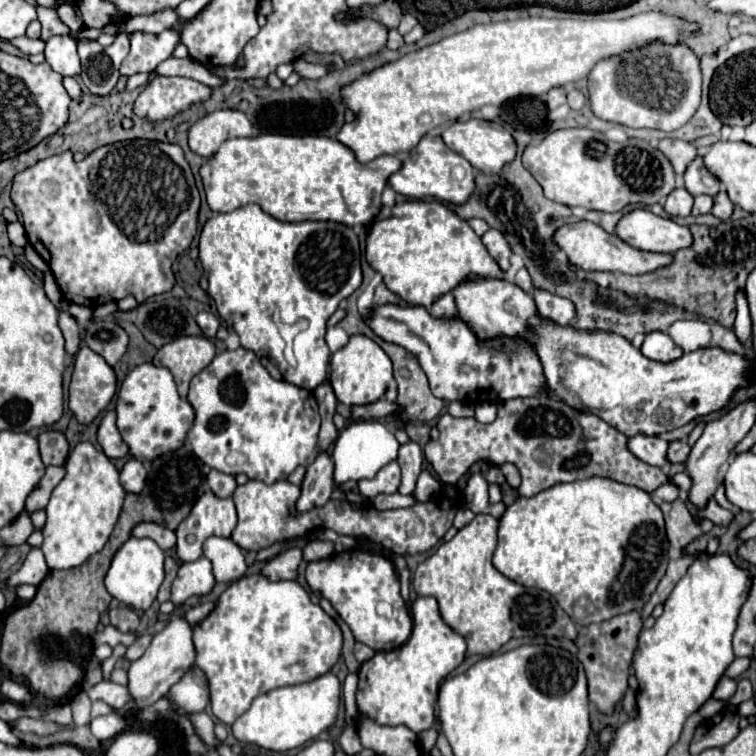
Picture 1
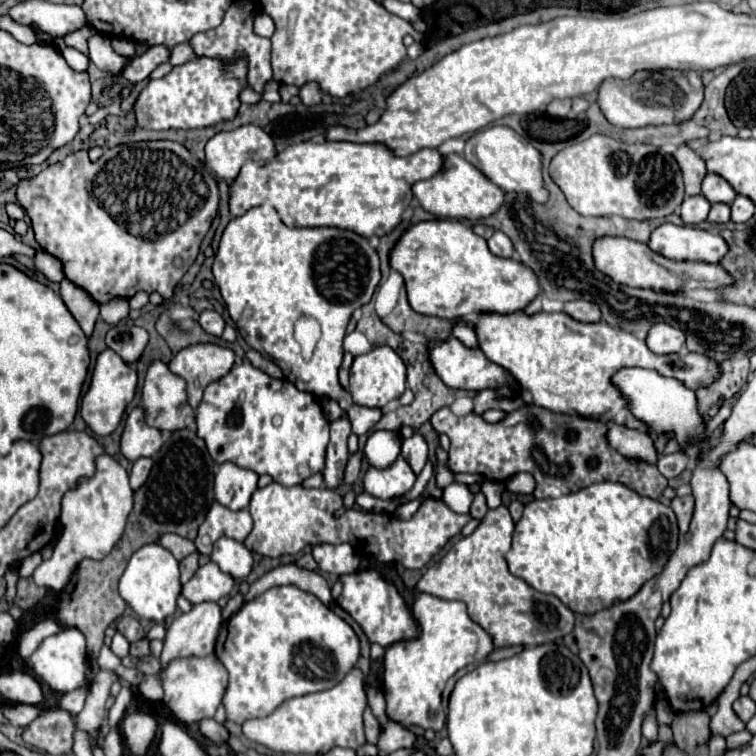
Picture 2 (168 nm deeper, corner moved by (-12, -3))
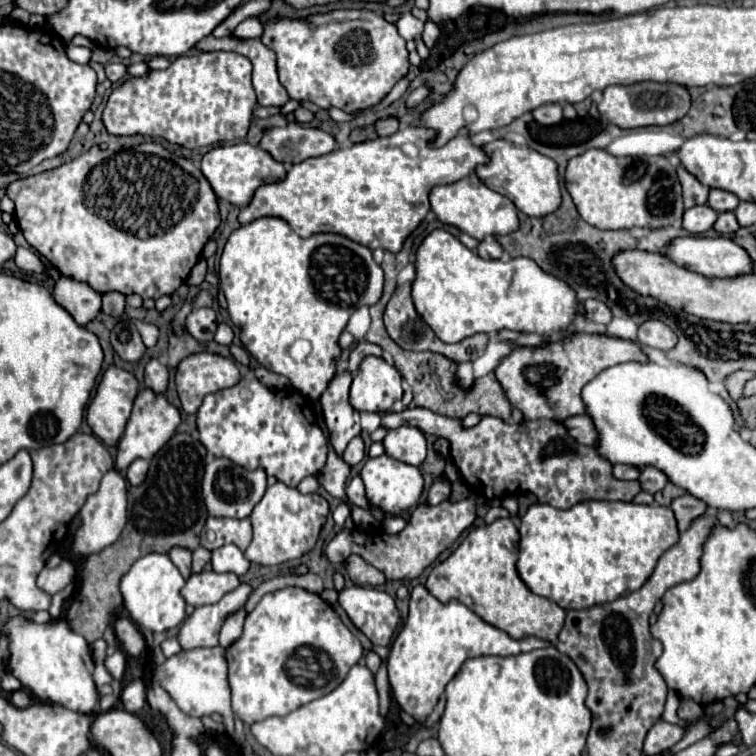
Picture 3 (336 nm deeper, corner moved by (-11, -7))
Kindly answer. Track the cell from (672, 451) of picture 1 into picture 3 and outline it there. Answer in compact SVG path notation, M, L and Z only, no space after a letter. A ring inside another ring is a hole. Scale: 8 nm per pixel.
M643 467L641 469L641 475L639 475L639 481L641 481L641 487L649 493L657 493L665 487L665 483L669 481L667 475L657 469L657 467Z

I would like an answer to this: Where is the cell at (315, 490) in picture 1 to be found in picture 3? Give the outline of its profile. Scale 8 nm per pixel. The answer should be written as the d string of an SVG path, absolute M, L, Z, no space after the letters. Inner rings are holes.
M347 371L337 373L335 379L329 383L327 391L321 395L321 407L329 429L329 441L337 457L341 457L347 443L361 433L359 411L355 411L349 403L349 385L351 375Z

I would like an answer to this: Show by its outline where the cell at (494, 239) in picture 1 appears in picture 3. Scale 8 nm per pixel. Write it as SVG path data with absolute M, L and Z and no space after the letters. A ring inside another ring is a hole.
M487 235L487 237L479 243L477 253L479 253L483 259L501 259L503 247L501 247L501 243L499 243L493 235Z

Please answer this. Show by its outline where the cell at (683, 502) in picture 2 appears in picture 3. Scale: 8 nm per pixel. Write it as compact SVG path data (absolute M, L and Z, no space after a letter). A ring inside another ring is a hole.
M681 495L681 497L673 499L671 509L675 513L675 519L677 519L677 525L679 525L679 533L683 533L683 531L687 531L691 521L695 517L699 517L707 509L707 505L701 499L693 497L693 495Z

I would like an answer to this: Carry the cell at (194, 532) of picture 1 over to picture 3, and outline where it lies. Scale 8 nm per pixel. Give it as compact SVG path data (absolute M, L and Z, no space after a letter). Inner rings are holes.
M209 517L203 533L201 545L207 551L213 551L225 543L237 545L241 551L251 543L251 523L249 519L229 519L229 517Z

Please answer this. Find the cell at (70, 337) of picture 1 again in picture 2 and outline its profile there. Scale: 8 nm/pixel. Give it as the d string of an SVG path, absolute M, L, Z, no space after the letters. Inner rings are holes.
M62 279L60 283L60 297L66 303L68 311L74 315L74 319L78 321L78 325L82 327L82 331L90 337L94 331L94 323L98 319L100 305L82 287L74 285L68 279Z

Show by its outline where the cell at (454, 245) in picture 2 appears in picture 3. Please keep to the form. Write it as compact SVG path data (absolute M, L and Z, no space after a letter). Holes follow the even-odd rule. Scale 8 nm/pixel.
M445 229L429 233L415 253L413 303L425 323L445 343L457 343L475 333L513 329L539 335L563 335L571 321L583 315L567 283L547 275L527 257L485 261Z

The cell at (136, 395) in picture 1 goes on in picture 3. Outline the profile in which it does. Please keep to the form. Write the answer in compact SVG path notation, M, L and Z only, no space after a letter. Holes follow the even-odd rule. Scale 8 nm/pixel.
M151 359L145 367L145 387L155 393L165 393L169 385L169 371L157 359Z

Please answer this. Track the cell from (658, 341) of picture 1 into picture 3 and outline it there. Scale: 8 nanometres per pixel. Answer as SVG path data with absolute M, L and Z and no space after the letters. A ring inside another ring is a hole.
M657 319L645 321L639 327L637 339L639 343L653 349L661 349L661 351L669 351L677 345L677 335L671 331L671 327L667 327L663 321L657 321Z

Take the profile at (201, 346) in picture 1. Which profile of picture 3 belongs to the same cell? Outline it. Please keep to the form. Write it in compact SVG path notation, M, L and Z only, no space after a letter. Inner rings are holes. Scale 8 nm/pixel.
M195 353L183 359L175 373L177 393L185 413L197 413L205 395L231 387L241 379L233 359L215 353Z

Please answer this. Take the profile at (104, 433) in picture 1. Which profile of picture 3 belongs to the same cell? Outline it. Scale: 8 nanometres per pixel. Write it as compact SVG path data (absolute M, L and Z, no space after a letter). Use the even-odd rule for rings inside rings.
M151 389L139 391L139 395L133 403L129 423L125 427L121 441L119 441L119 449L117 449L117 457L115 457L115 469L123 471L135 459L151 459L155 455L155 451L159 451L159 447L163 447L163 443L167 443L167 439L173 435L173 431L179 423L181 423L179 411L177 411L177 407L173 407L167 401L165 395L157 395Z

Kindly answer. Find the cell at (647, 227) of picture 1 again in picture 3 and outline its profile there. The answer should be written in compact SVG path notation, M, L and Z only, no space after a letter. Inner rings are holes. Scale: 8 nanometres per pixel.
M701 235L677 237L667 243L665 255L679 267L701 273L705 277L737 277L751 271L751 259L747 259L747 253L737 243L733 243L731 237L715 237L715 239Z

